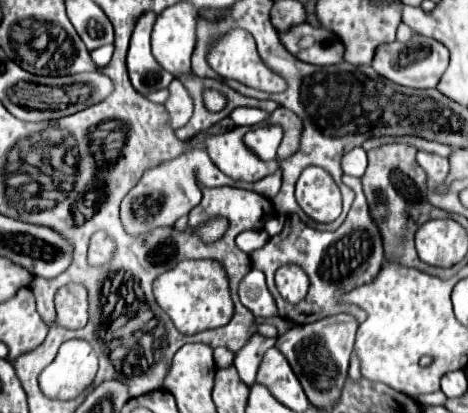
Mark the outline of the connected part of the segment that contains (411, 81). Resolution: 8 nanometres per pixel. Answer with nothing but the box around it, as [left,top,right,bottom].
[371,35,449,89]

